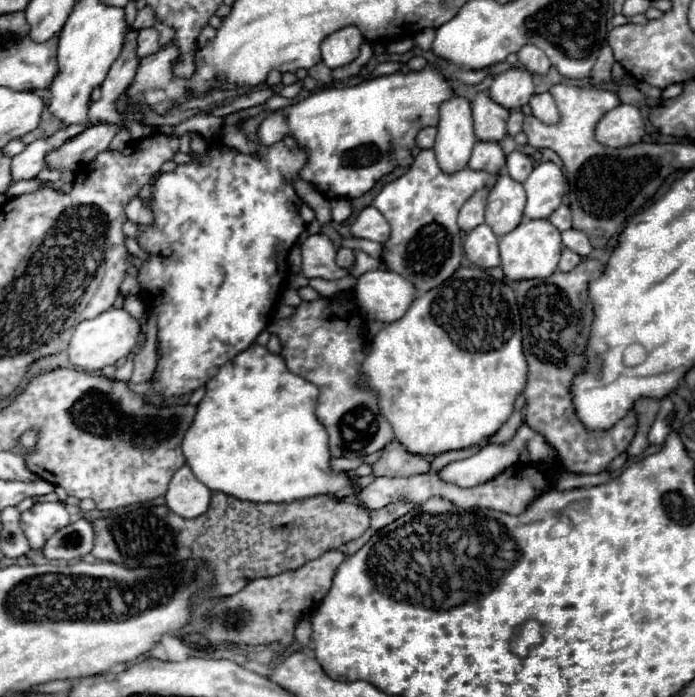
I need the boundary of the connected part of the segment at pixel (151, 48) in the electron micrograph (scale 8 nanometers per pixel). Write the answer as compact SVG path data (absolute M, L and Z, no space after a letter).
M154 27L142 29L138 35L138 59L144 59L146 55L152 55L160 49L160 35Z

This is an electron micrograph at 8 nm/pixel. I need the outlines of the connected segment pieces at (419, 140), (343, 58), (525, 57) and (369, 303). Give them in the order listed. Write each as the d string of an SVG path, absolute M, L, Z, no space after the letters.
M424 127L416 135L416 147L420 149L430 149L434 147L434 137L436 137L436 127Z
M356 25L342 27L324 39L324 43L320 47L322 49L322 61L330 69L348 65L350 61L354 61L358 57L362 41L364 41L364 37Z
M524 45L518 51L518 61L534 75L546 75L550 69L550 61L548 61L546 53L534 45Z
M374 269L360 275L354 293L366 319L382 323L404 317L418 295L408 279L388 269Z

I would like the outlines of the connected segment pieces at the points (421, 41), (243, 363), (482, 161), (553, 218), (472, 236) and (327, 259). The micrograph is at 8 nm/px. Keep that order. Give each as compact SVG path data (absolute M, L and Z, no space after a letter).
M426 28L416 34L414 37L416 46L424 51L430 50L432 42L435 39L435 32L436 31L432 28Z
M254 343L250 345L246 351L238 353L230 363L224 363L218 371L218 375L214 375L214 379L210 379L206 383L206 395L198 405L198 415L194 417L194 423L190 425L190 431L186 433L186 439L182 441L182 451L186 457L186 465L192 469L194 477L198 481L202 481L208 489L212 491L222 491L226 495L234 495L236 499L242 501L254 501L254 503L292 503L292 501L302 501L308 497L316 497L316 495L326 495L332 499L344 499L354 495L358 489L352 487L352 479L348 477L346 471L336 473L330 467L330 449L328 449L328 435L324 425L316 419L316 401L318 399L318 389L312 383L306 383L306 379L294 375L288 371L284 359L280 355L272 355L266 347Z
M478 141L472 149L468 167L470 169L482 169L488 173L498 173L506 163L506 155L494 141Z
M560 205L550 217L548 217L550 223L554 223L554 227L558 227L560 231L566 231L572 227L572 213L570 213L570 207L568 205Z
M488 225L476 227L466 235L464 241L464 253L476 267L498 267L500 255L498 255L498 237L492 233Z
M324 233L310 235L302 245L302 275L322 279L342 279L350 271L340 269L334 261L336 247L330 245L330 237Z

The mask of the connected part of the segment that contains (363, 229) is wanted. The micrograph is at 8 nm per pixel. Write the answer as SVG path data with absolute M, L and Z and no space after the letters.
M366 207L352 223L352 235L360 239L370 239L376 243L386 243L390 237L390 225L376 207Z

